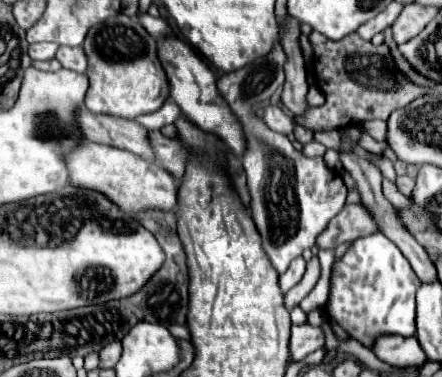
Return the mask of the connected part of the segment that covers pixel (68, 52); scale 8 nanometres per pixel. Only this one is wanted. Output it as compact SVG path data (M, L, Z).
M61 47L57 51L57 59L65 69L85 73L87 71L87 57L83 47Z

